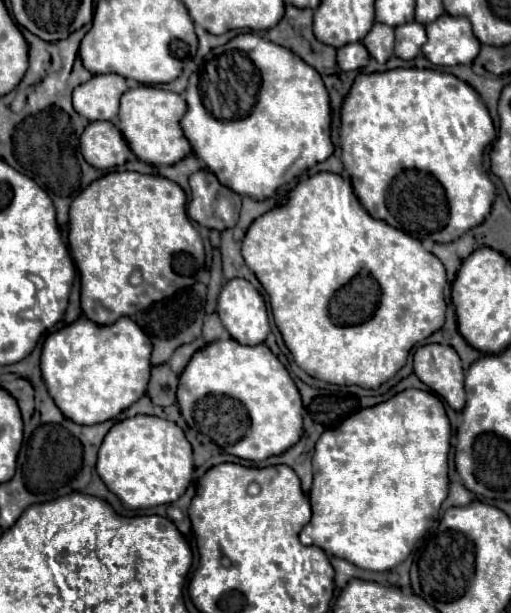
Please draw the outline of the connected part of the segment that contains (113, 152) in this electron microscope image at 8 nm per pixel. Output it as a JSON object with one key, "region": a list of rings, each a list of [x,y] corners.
{"region":[[[91,122],[81,134],[81,154],[97,170],[127,162],[131,150],[121,130],[111,122]]]}

